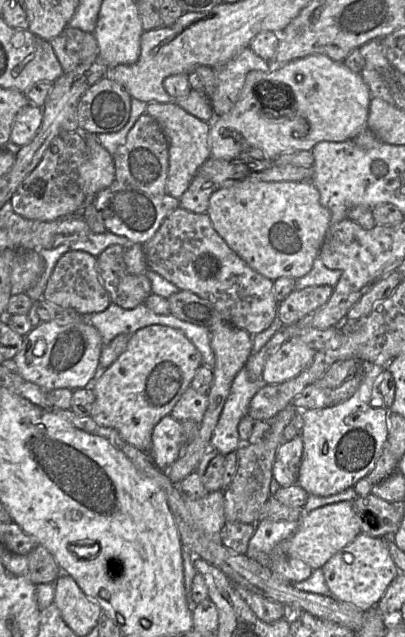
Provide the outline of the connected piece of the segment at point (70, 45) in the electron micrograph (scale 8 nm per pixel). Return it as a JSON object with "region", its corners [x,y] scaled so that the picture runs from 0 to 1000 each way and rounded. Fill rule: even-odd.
{"region":[[[165,41],[146,55],[121,63],[158,115],[183,110],[198,99],[195,74],[205,57],[202,47]]]}

